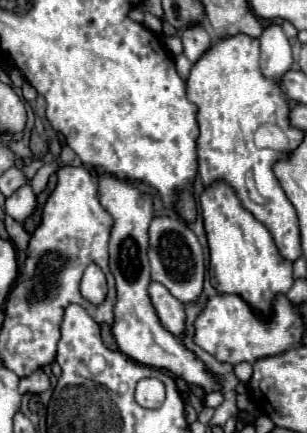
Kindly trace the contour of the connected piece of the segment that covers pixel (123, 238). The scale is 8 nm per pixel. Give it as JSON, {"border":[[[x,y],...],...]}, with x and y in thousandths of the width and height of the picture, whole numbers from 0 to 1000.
{"border":[[[368,404],[322,409],[322,460],[336,478],[368,497],[368,533],[355,557],[355,621],[375,640],[381,695],[375,695],[375,741],[362,769],[381,788],[394,815],[446,838],[557,857],[564,866],[603,875],[622,889],[648,889],[674,908],[720,903],[720,866],[681,852],[622,806],[609,806],[583,778],[550,769],[518,741],[505,709],[485,691],[479,663],[492,654],[492,621],[479,598],[479,520],[498,506],[498,464],[485,450],[459,446],[440,427],[388,418]]]}

